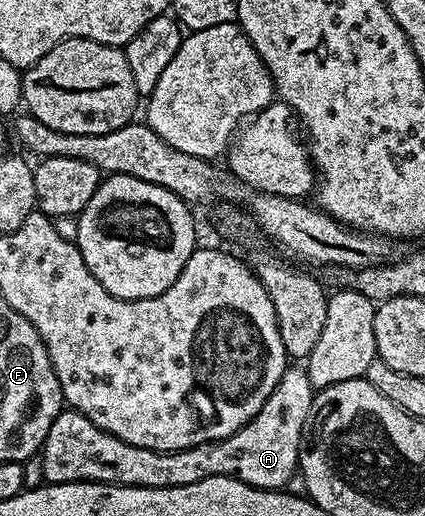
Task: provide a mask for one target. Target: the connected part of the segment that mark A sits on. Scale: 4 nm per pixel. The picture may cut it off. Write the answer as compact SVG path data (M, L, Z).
M286 367L277 388L255 418L235 434L210 444L185 448L181 452L156 452L131 446L95 426L83 414L63 410L51 422L45 445L39 455L43 462L44 483L47 484L129 484L132 488L174 488L191 482L203 482L212 476L230 476L253 488L281 490L299 468L301 433L309 417L315 389L304 367Z

